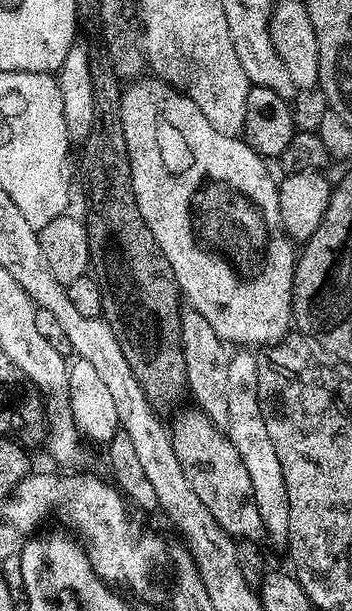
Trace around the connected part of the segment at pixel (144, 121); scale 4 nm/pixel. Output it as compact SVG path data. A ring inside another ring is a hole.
M143 76L131 81L123 89L120 100L120 116L124 124L124 140L128 140L128 160L132 168L132 188L136 192L136 204L140 208L140 216L144 216L144 224L156 236L156 244L160 244L160 252L168 256L168 264L172 264L172 272L178 281L181 297L188 301L189 309L200 312L208 324L212 324L212 332L223 342L234 348L261 348L274 342L281 342L291 333L294 316L294 266L296 263L296 243L282 229L280 216L280 196L278 182L270 175L267 163L241 137L224 136L224 132L216 132L212 124L208 124L208 116L188 100L173 86L160 78Z

